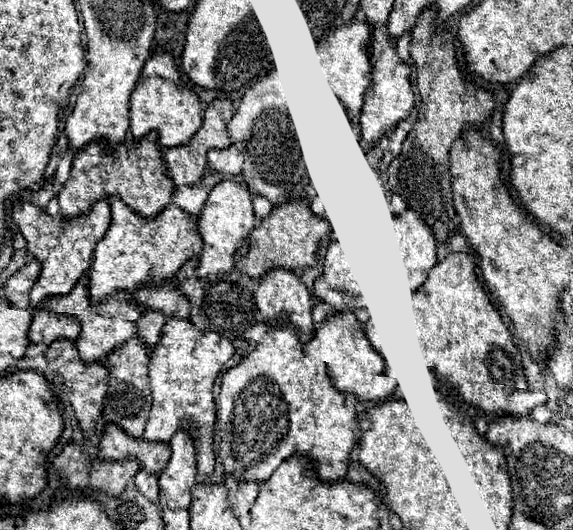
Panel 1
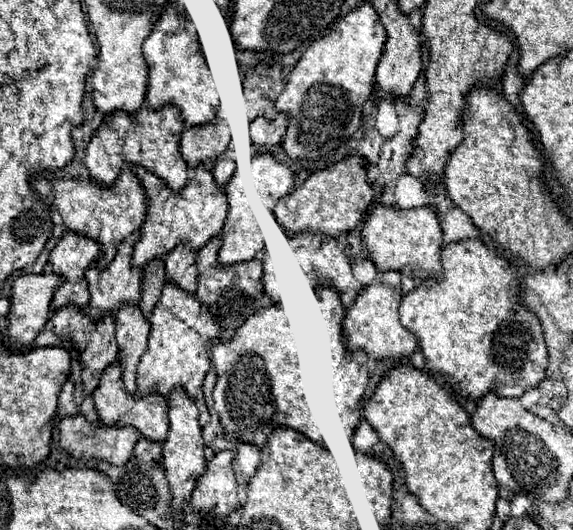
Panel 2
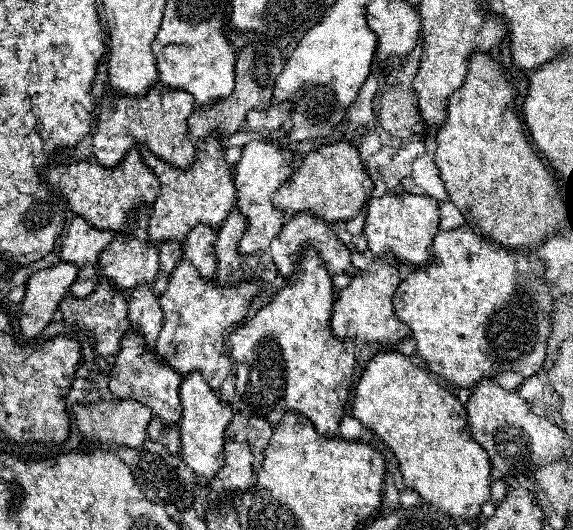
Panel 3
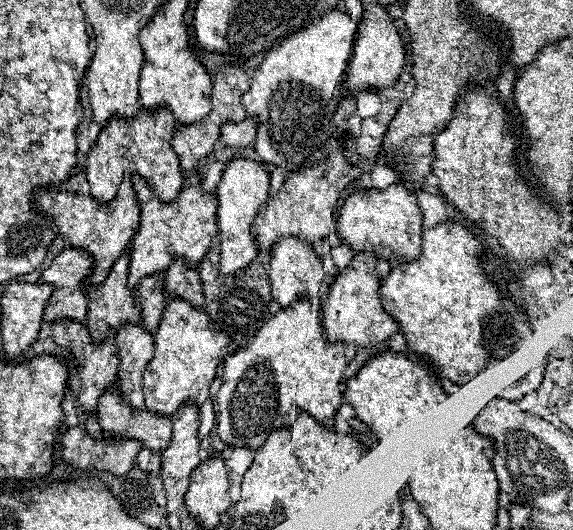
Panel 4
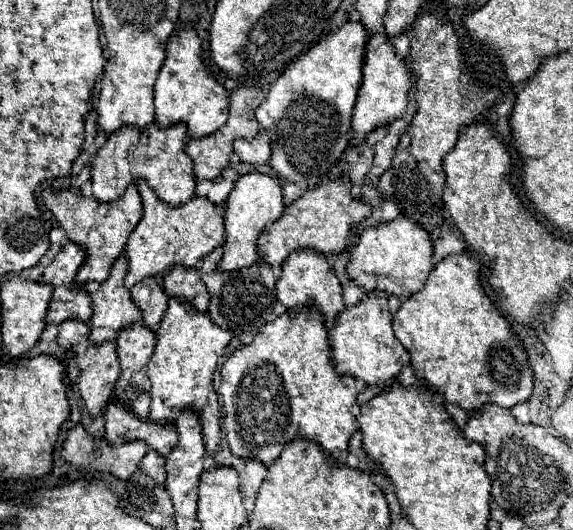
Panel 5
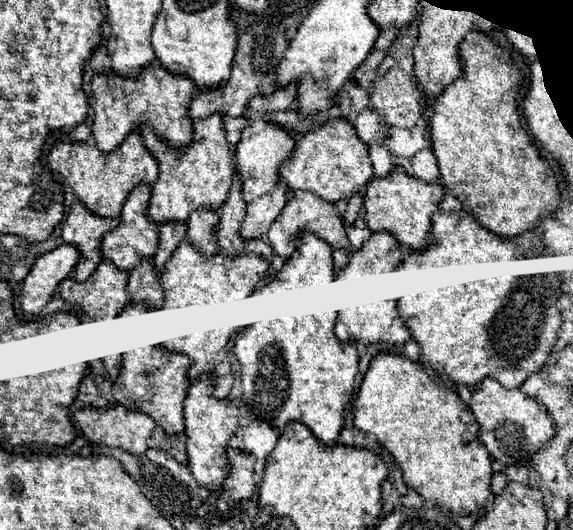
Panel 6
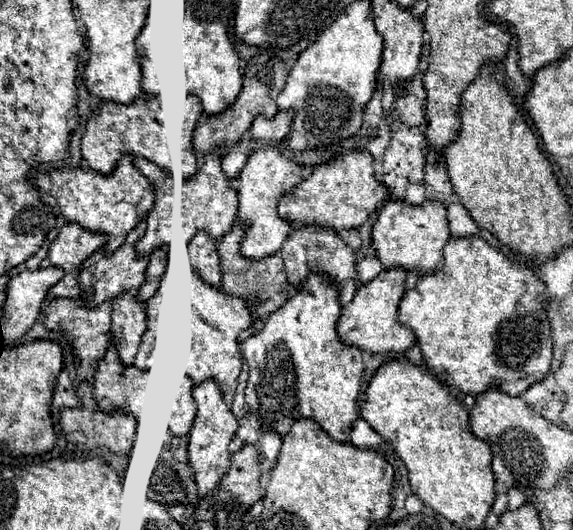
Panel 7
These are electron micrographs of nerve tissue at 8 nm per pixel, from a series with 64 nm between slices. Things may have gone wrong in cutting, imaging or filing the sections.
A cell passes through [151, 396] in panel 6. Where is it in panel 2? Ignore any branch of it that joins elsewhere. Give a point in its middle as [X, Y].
[115, 405]

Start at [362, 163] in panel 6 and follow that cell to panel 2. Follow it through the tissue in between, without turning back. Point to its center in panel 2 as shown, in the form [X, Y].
[331, 201]

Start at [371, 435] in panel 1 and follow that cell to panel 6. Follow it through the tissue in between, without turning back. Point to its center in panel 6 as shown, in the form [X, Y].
[429, 428]

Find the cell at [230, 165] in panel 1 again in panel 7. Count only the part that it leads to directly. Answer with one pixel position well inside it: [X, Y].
[270, 131]

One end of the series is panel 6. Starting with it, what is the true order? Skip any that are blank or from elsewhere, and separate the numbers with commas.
6, 3, 7, 2, 4, 5, 1

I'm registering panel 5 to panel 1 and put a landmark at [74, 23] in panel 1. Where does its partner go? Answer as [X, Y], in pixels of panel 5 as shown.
[90, 23]

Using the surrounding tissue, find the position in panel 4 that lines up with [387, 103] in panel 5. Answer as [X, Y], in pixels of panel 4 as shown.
[379, 80]

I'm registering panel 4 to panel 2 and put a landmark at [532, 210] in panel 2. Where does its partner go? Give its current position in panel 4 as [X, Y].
[516, 189]

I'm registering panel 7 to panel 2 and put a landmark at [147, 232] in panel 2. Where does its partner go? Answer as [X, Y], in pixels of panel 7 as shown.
[147, 231]

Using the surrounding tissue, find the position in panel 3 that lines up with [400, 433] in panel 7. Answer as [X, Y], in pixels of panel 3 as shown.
[393, 432]

